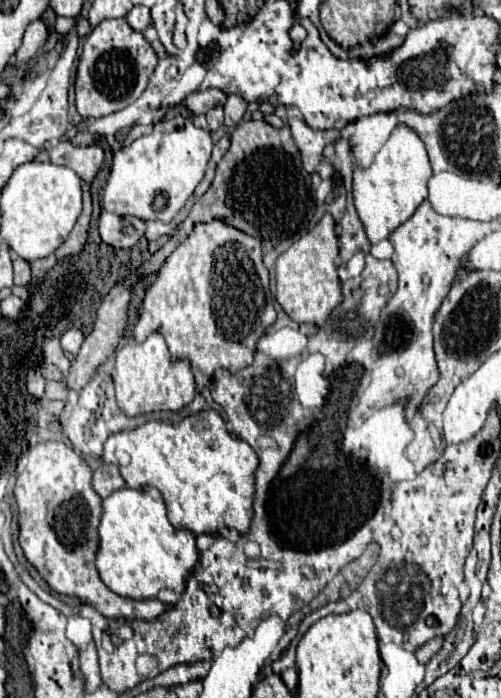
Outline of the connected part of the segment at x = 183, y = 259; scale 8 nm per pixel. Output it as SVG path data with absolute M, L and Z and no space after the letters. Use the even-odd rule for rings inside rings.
M211 221L195 225L193 233L163 263L155 283L147 289L133 335L141 343L153 331L163 333L171 355L175 359L187 357L191 361L197 389L201 389L209 385L215 369L229 369L237 373L251 365L257 341L273 325L273 321L275 307L269 293L269 271L261 261L261 241L241 233L223 221Z

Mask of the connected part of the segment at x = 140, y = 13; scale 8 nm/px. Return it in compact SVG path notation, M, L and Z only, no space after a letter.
M135 5L127 15L125 15L127 23L131 29L137 29L137 31L145 31L149 25L151 25L151 15L149 15L149 9L143 7L143 5Z

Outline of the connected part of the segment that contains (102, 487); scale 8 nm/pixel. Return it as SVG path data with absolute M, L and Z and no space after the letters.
M103 463L99 469L93 471L93 489L99 497L107 497L109 493L123 489L125 481L117 469L117 465Z

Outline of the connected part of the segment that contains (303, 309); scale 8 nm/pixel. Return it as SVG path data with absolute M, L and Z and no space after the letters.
M325 213L323 219L301 239L297 239L287 251L283 251L275 261L275 279L277 279L277 301L283 311L297 323L315 323L323 325L329 313L343 301L341 281L337 275L337 235L335 221L331 213Z

